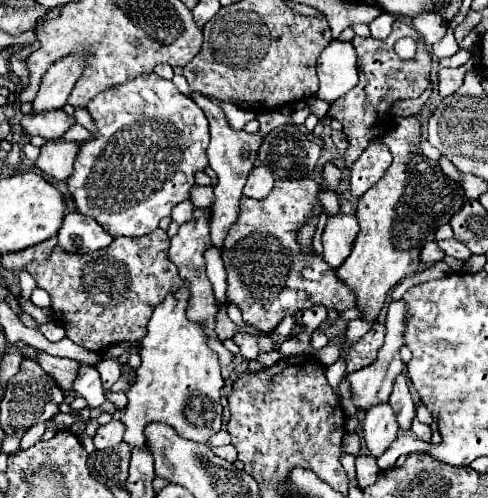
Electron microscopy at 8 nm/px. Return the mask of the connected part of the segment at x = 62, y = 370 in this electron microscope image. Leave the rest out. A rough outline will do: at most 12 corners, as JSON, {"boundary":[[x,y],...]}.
{"boundary":[[23,348],[63,390],[73,390],[79,362]]}

